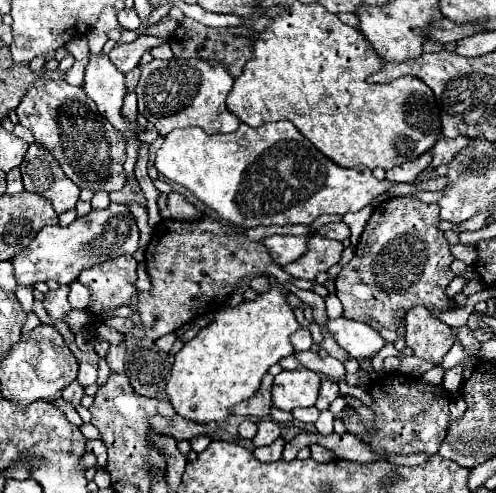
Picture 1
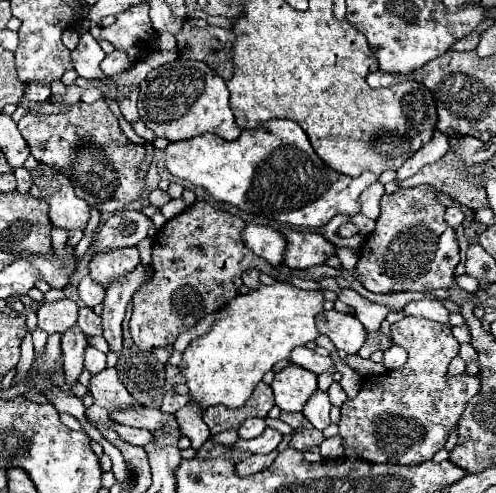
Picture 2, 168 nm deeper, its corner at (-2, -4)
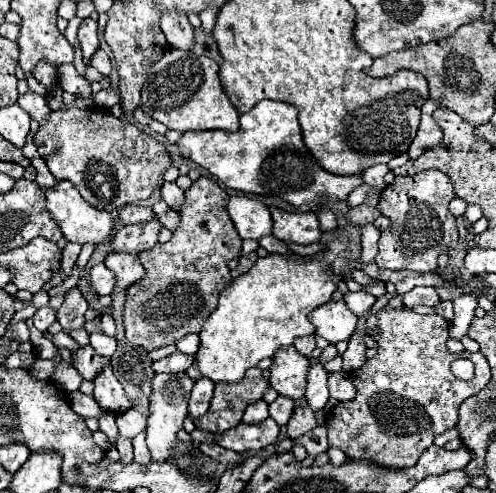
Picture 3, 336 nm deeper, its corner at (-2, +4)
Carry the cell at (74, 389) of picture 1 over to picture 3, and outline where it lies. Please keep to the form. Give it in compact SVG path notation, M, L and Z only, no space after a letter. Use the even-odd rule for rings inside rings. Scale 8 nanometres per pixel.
M78 288L68 290L64 304L60 306L60 310L56 314L60 326L64 328L64 332L68 332L68 330L82 330L84 324L86 324L86 318L84 318L86 310L88 310L88 302L80 294L80 290Z

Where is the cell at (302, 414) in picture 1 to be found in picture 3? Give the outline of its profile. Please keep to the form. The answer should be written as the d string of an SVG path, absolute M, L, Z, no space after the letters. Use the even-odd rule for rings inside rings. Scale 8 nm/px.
M278 396L278 398L270 404L270 418L276 420L276 424L280 424L280 426L286 426L286 424L288 424L292 412L294 412L294 400L290 400L290 398Z

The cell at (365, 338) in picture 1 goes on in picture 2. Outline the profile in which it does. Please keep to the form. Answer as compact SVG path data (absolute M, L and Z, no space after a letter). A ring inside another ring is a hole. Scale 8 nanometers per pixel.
M324 310L316 316L316 328L320 334L328 336L340 352L346 354L358 354L366 342L366 328L352 314Z

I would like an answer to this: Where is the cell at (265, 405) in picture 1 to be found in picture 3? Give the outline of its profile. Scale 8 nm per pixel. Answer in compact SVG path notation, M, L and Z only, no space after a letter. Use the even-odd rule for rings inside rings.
M250 368L242 382L236 384L216 384L210 410L204 418L196 420L196 426L210 432L224 432L242 422L244 408L264 396L268 390L268 380L262 376L260 368Z

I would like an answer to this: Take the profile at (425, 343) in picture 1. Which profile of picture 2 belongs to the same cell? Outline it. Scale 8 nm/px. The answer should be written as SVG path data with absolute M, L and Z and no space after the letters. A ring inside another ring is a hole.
M404 316L396 324L390 326L390 336L396 346L402 346L408 352L408 362L398 370L388 370L378 376L366 376L362 378L360 392L356 398L346 400L342 404L342 418L338 422L338 436L342 438L342 446L346 450L352 450L358 458L366 462L388 462L388 464L422 464L426 460L432 460L432 456L444 448L450 430L458 424L464 406L472 396L480 390L480 378L470 374L458 374L448 378L446 370L450 360L458 354L460 344L450 332L448 324L432 322L426 318L414 318Z

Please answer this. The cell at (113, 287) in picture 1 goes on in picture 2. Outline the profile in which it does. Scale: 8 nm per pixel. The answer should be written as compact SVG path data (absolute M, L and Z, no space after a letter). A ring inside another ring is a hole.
M136 246L132 248L114 248L108 252L94 254L90 262L90 276L98 280L104 288L112 284L118 276L132 272L140 264L140 252Z

